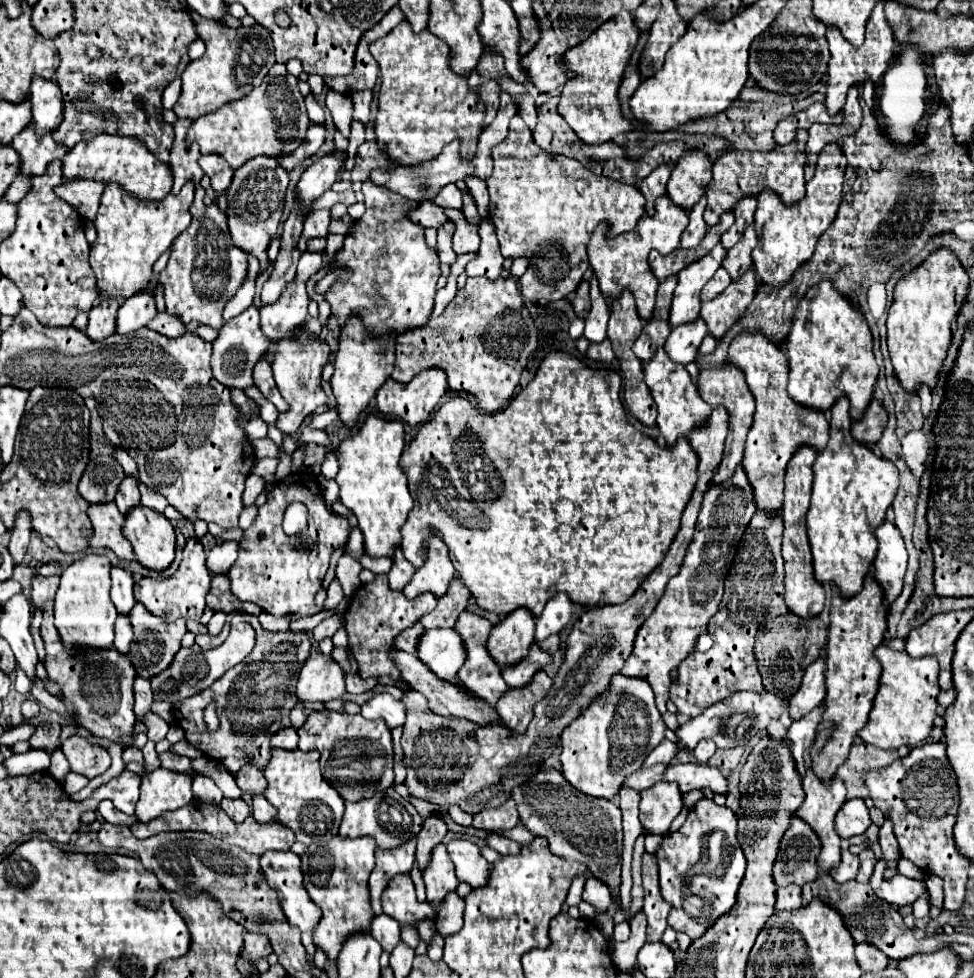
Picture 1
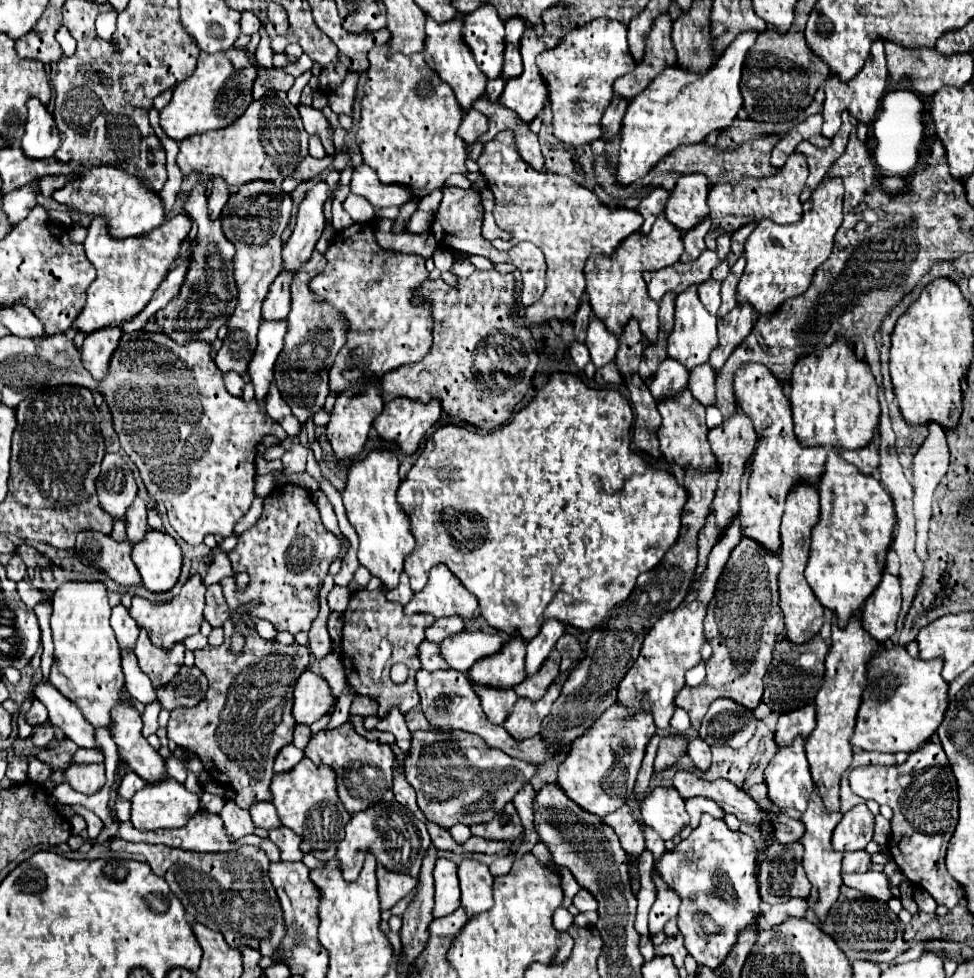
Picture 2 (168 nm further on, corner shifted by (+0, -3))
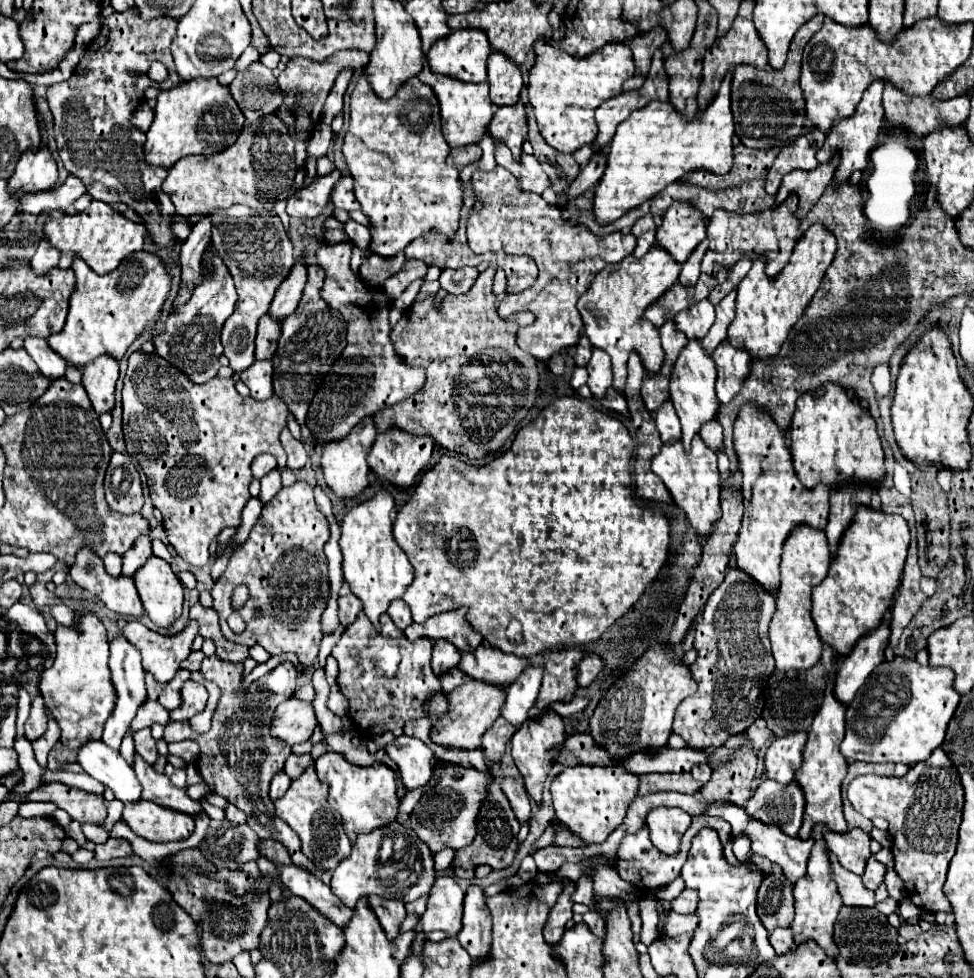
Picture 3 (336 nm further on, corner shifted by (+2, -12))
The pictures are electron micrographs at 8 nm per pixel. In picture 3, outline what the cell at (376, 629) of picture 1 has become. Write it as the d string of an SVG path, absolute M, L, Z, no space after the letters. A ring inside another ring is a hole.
M360 613L332 649L332 657L340 667L338 687L350 703L348 719L362 739L382 735L386 731L402 735L402 729L408 721L426 717L424 701L428 701L432 693L444 693L440 681L430 669L432 641L414 641L410 645L402 645L404 633L392 625L392 619L386 613L380 617L380 625L382 631L376 633L368 617ZM396 725L400 725L400 729L396 729Z

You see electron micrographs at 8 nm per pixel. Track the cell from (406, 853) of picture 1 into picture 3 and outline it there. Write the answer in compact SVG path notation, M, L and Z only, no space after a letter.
M368 897L368 907L376 915L386 937L390 941L394 941L400 933L400 925L402 925L404 917L406 917L404 903L402 901L380 901L380 897Z

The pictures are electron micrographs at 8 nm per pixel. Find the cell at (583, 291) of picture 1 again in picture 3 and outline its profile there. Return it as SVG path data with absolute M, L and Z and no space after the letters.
M582 335L580 341L578 341L578 345L576 345L576 351L574 351L574 361L576 361L578 367L586 367L588 361L590 361L590 357L592 357L592 345L590 345L588 337Z

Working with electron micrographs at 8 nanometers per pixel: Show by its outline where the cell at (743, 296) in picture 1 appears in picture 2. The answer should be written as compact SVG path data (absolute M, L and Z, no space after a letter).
M736 304L726 316L718 320L718 340L720 344L710 354L710 366L718 372L722 364L728 360L730 352L750 334L754 322L758 318L758 312L750 304Z

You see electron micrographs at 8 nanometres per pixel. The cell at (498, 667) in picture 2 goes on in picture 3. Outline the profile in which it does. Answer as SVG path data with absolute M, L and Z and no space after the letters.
M466 681L448 693L448 715L432 721L430 739L436 745L446 749L478 749L482 735L500 715L500 705L504 703L504 689L492 689L492 685L484 685L482 681Z

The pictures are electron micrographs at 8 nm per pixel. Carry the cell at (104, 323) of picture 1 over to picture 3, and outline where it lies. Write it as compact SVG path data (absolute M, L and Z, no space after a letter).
M98 357L88 369L82 369L82 385L98 415L112 413L116 381L118 361L112 361L112 357Z

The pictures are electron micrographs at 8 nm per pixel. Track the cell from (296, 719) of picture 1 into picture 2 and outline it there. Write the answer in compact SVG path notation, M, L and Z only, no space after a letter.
M296 724L296 730L294 730L294 744L298 746L298 748L304 748L306 746L306 740L310 738L310 726L306 726L306 724Z

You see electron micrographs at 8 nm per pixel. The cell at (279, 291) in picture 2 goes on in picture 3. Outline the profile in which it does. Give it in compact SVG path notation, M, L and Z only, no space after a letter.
M264 315L258 323L258 335L256 335L256 359L264 361L270 359L276 351L276 343L278 343L278 335L280 335L280 325L278 321L274 321L272 317Z

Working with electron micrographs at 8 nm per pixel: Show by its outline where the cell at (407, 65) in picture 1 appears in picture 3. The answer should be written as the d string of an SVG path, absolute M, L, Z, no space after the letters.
M360 75L358 85L352 93L350 127L344 137L342 153L350 169L350 175L354 179L354 195L360 203L362 213L370 221L372 241L364 251L366 255L374 253L384 259L390 259L400 251L404 251L408 243L412 243L414 239L430 231L446 235L448 241L454 239L454 233L458 229L458 219L460 219L460 207L462 207L460 177L458 177L458 169L446 163L450 147L444 141L444 135L440 131L438 99L428 85L420 83L418 77L412 77L410 81L406 81L398 89L396 97L388 101L380 101L372 93L372 87L368 85L366 77Z

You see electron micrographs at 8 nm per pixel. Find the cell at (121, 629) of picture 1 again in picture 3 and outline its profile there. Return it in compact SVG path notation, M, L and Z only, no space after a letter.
M146 701L140 709L138 709L138 715L134 717L134 721L130 723L130 729L128 733L132 731L140 731L142 727L150 727L154 723L160 723L160 725L168 725L170 721L170 715L168 711L162 707L162 705L156 705L154 701Z

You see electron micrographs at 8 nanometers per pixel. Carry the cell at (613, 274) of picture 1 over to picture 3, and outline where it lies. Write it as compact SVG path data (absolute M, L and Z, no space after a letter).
M658 245L652 247L642 259L632 259L634 257L628 255L616 265L606 265L604 271L594 277L590 289L578 299L578 311L584 319L584 333L596 349L602 349L612 357L612 389L620 395L624 395L626 363L632 351L640 355L648 373L660 373L662 369L664 351L660 347L658 329L648 325L648 321L642 319L642 313L678 281L682 269L682 265L672 261L672 255Z

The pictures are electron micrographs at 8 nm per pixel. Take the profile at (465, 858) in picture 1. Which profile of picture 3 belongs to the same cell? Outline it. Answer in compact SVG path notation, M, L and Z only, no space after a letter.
M472 885L464 899L464 929L458 933L458 941L472 955L472 959L486 959L492 943L492 917L486 907L484 891Z

